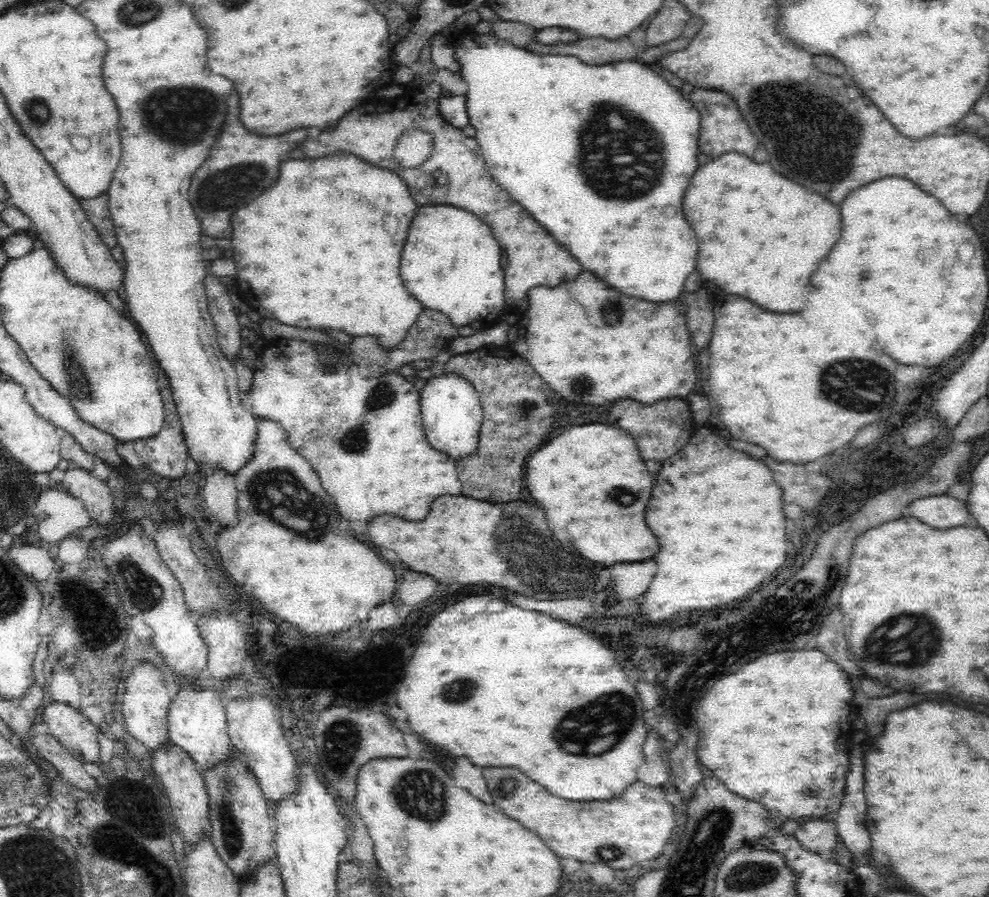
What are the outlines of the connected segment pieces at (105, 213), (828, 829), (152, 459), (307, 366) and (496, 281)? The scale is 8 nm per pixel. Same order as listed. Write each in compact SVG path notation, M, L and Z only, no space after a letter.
M106 190L98 197L90 199L78 199L80 207L84 210L88 221L94 226L100 239L108 245L108 248L118 246L118 236L116 227L109 210L109 197Z
M820 819L802 822L801 827L798 827L793 835L802 848L816 854L834 850L838 837L835 823Z
M156 363L155 373L160 387L160 394L164 401L165 417L163 420L162 428L156 436L150 436L150 438L140 438L134 443L134 450L138 454L139 459L147 465L150 470L164 476L164 478L180 479L182 474L186 472L186 464L188 462L188 447L185 443L184 433L182 432L182 423L176 408L176 403L173 399L171 386L169 383L168 375Z
M295 338L281 339L277 342L266 343L261 352L256 353L252 357L253 345L251 347L251 364L250 367L253 372L252 386L241 392L242 405L247 411L250 411L255 417L267 418L274 422L279 422L280 426L287 434L288 442L291 443L292 448L298 451L308 462L311 463L313 469L319 474L321 485L326 489L326 492L334 498L334 502L338 504L338 510L342 514L342 518L350 520L350 522L370 522L380 514L392 514L398 518L408 518L408 520L424 520L428 514L428 508L432 506L432 502L442 496L442 494L450 494L450 496L461 495L461 484L457 475L457 464L454 458L448 456L444 452L436 452L431 444L428 444L425 432L422 426L420 407L418 406L418 390L408 380L404 380L398 374L384 374L384 376L376 376L372 378L364 378L362 375L362 364L352 364L347 355L340 356L336 352L336 364L324 363L321 356L324 350L319 350L316 344L311 341L300 341Z
M424 206L410 226L400 276L416 300L426 308L440 310L454 326L485 330L501 320L500 310L504 308L504 270L500 260L498 242L474 214L454 206Z

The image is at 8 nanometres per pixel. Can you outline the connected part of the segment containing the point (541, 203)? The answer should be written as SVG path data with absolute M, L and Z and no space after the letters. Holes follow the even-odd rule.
M473 28L457 30L456 35L450 38L454 59L460 65L460 77L466 83L464 100L469 124L475 128L475 139L480 145L489 173L496 182L510 192L510 196L520 202L538 224L546 226L546 230L586 268L592 270L600 280L608 282L612 288L632 296L632 298L644 298L650 302L666 302L678 298L682 293L682 286L686 276L696 266L698 256L698 240L684 220L682 214L682 198L690 184L690 178L694 176L698 168L698 140L701 133L701 116L699 110L687 98L684 98L681 89L670 85L668 81L654 73L644 62L636 60L604 63L600 66L584 64L578 58L572 56L552 56L552 54L532 54L526 50L520 50L512 46L508 40L496 38L492 32L478 33ZM640 178L642 186L632 186L630 180ZM666 206L676 208L674 216L668 216L664 210Z

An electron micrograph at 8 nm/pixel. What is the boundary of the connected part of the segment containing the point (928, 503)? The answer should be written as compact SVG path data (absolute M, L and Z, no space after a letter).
M948 494L917 498L908 504L907 509L914 518L938 530L966 524L970 516L966 504L954 500Z

